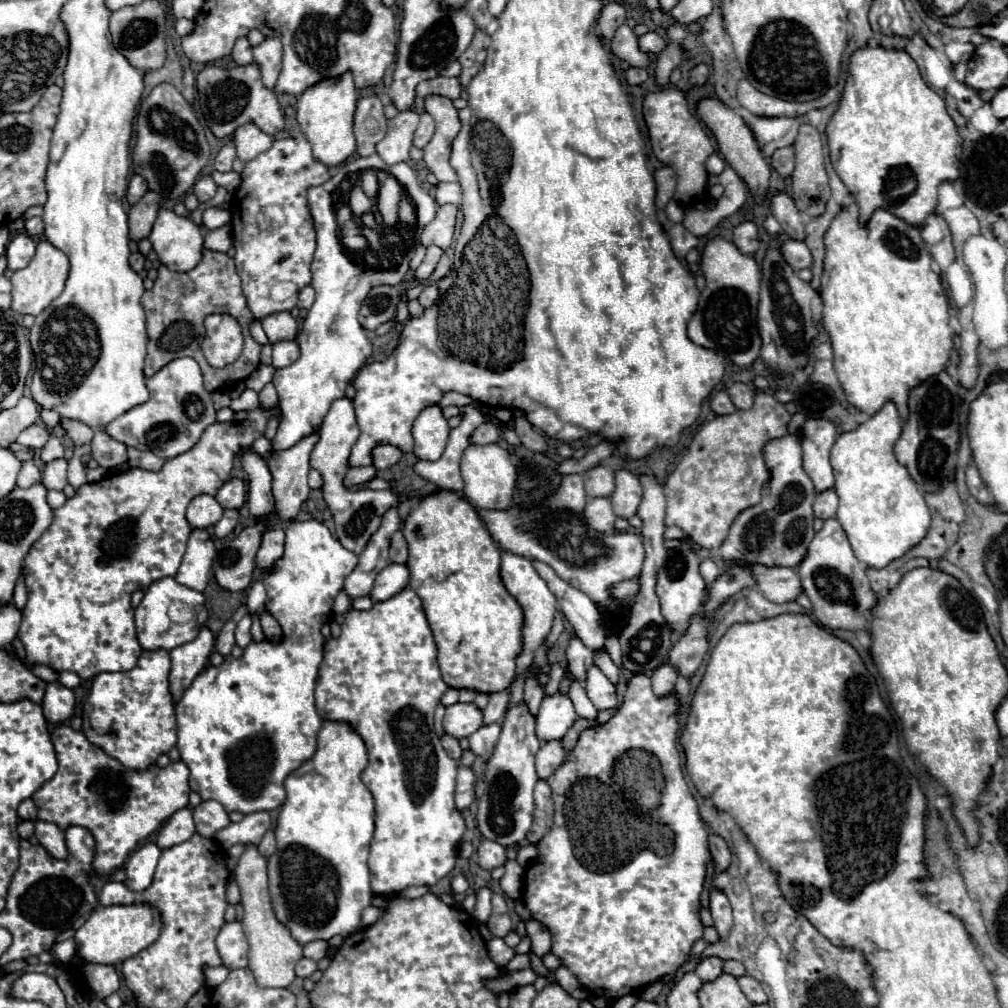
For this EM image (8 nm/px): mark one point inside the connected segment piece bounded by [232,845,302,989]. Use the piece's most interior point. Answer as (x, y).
(273, 955)

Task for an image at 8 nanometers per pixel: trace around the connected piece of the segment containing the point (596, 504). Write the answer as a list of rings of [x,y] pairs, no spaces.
[[[596,497],[590,499],[586,509],[584,509],[584,517],[588,527],[592,527],[598,533],[612,533],[614,531],[614,511],[610,505],[608,497]]]

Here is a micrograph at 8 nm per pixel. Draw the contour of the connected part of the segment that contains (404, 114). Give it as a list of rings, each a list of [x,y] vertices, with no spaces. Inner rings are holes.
[[[400,111],[394,119],[388,121],[388,131],[384,139],[376,145],[376,155],[386,165],[396,163],[408,163],[410,161],[410,147],[414,139],[414,131],[418,125],[418,113],[416,111]]]

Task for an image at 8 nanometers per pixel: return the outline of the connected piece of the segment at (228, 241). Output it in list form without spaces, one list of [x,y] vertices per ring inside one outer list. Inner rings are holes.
[[[224,225],[220,229],[208,231],[208,241],[206,247],[212,251],[222,251],[226,253],[232,247],[232,233],[230,233],[230,225]]]

